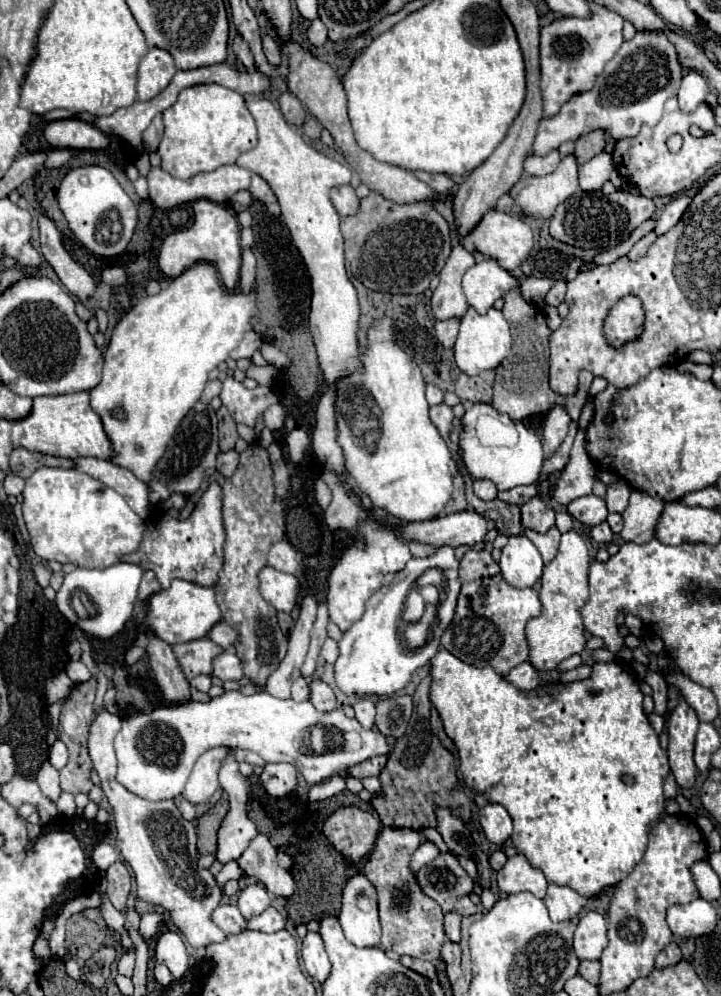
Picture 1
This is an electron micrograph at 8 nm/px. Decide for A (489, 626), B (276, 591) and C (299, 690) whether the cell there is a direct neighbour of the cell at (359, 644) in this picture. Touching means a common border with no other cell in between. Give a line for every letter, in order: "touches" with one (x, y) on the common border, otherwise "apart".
A: touches (459, 579)
B: apart
C: apart

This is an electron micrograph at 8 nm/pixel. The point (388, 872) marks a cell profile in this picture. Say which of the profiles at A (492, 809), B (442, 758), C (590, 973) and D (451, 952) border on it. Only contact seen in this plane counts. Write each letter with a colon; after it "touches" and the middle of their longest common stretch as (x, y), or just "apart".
A: apart
B: touches (401, 828)
C: apart
D: touches (440, 948)

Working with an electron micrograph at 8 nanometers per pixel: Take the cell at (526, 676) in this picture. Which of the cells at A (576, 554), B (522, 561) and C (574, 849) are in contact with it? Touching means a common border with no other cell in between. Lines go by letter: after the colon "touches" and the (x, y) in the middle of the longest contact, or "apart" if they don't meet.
A: touches (534, 667)
B: apart
C: touches (518, 687)

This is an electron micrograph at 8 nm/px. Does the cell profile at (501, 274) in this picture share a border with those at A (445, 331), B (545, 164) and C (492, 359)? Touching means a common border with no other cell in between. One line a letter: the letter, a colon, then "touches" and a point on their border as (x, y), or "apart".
A: apart
B: apart
C: touches (478, 311)

